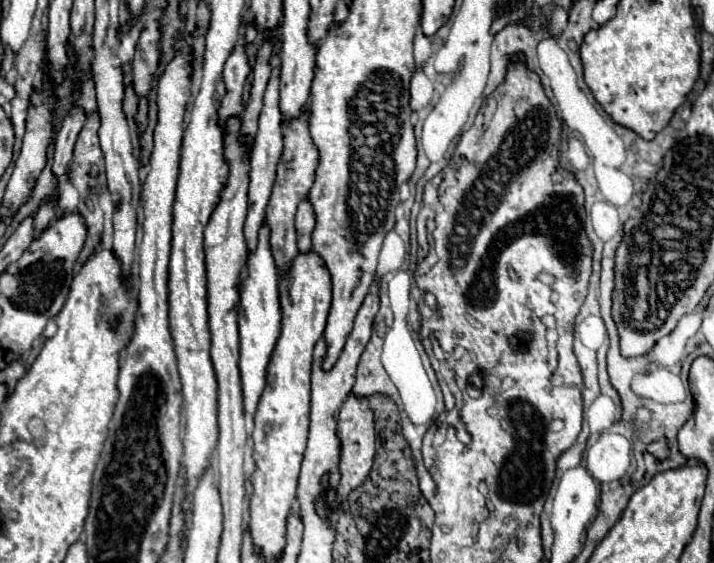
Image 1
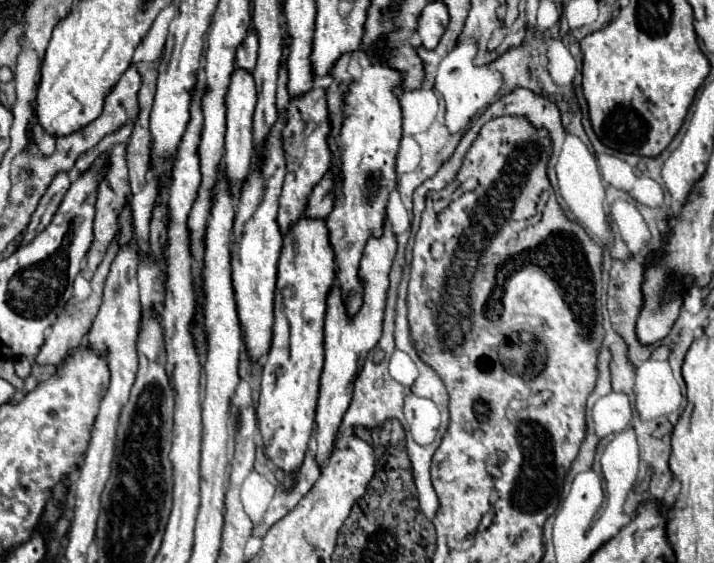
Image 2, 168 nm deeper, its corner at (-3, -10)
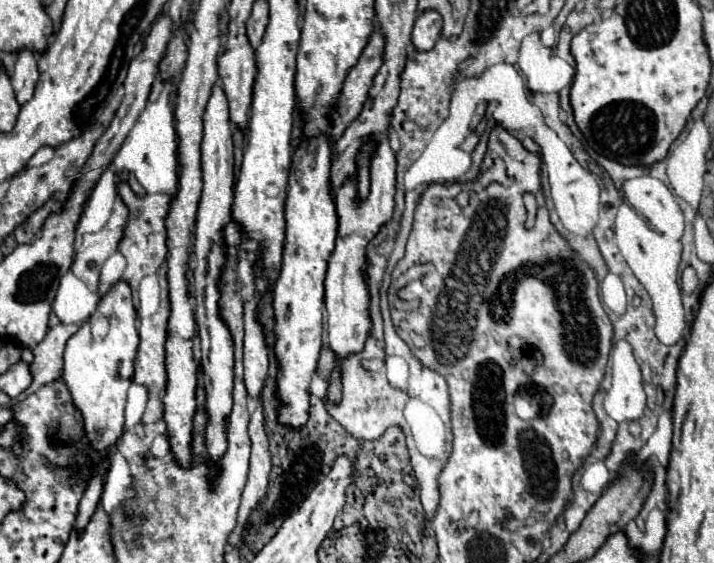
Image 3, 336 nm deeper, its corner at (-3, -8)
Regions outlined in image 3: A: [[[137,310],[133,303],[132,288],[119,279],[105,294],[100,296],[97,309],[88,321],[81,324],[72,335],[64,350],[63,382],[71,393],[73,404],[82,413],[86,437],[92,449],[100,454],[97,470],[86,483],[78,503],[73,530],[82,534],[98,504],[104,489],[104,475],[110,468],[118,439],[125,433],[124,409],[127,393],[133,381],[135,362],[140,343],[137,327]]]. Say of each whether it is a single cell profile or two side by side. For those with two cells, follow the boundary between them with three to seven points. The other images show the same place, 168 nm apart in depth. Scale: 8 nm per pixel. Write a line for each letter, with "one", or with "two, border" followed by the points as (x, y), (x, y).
A: one

